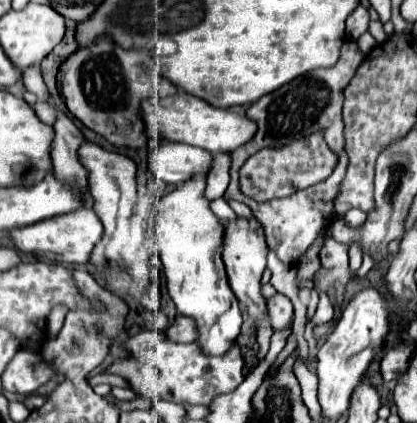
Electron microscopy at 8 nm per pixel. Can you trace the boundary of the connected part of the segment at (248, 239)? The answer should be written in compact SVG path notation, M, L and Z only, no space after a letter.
M237 217L235 221L225 223L225 241L223 241L223 263L227 269L229 285L239 301L247 305L247 311L253 319L265 317L265 301L259 293L259 281L267 265L267 241L265 231L261 229L261 223L255 217L243 219Z

